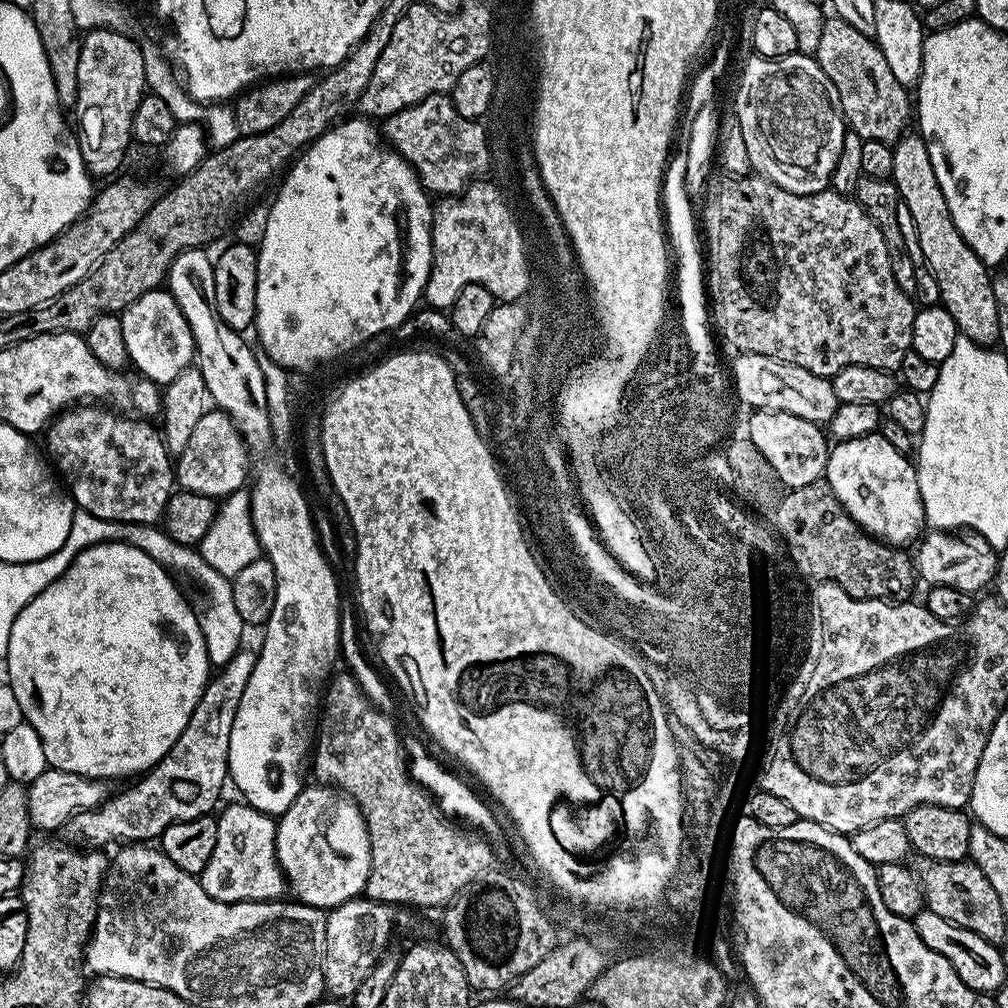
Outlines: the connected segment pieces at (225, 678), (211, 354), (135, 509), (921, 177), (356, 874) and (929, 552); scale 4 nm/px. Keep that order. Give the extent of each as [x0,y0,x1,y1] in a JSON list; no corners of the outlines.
[[62,647,257,850],[166,248,272,453],[46,406,174,525],[891,130,1000,346],[276,787,372,910],[914,530,998,594]]

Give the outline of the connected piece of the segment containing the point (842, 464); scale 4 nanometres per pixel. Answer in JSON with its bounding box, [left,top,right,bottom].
[823,434,926,546]

